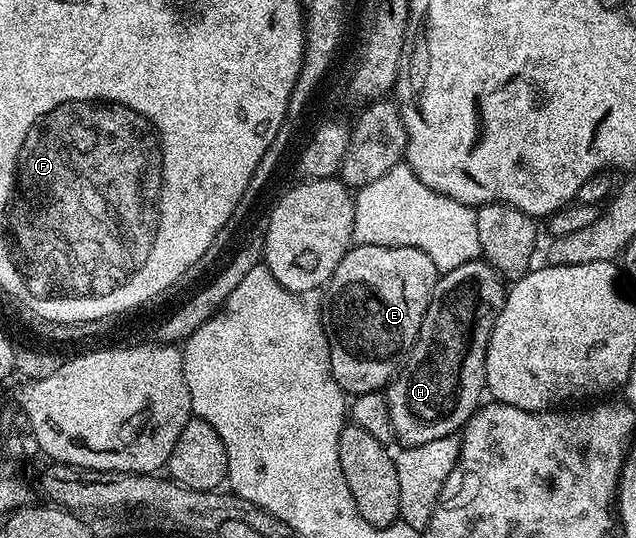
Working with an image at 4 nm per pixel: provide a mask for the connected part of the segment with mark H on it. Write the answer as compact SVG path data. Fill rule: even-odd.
M485 259L477 261L469 261L460 267L456 267L452 271L442 273L438 278L434 294L430 300L428 311L422 320L422 326L418 332L418 338L414 344L414 350L406 358L406 364L402 366L397 377L386 386L384 392L386 395L386 402L388 403L388 415L392 419L392 427L394 428L394 436L403 446L409 447L412 445L423 445L424 443L432 443L432 439L444 439L445 437L453 437L466 425L471 417L478 412L480 402L484 397L484 390L486 389L486 356L488 355L488 339L492 335L492 327L494 326L494 318L498 316L500 307L502 306L502 299L504 296L503 278L500 276L498 270L493 269Z

